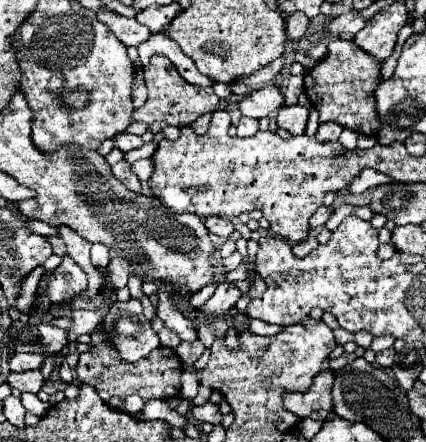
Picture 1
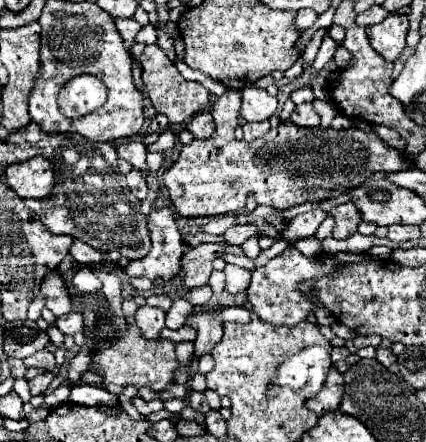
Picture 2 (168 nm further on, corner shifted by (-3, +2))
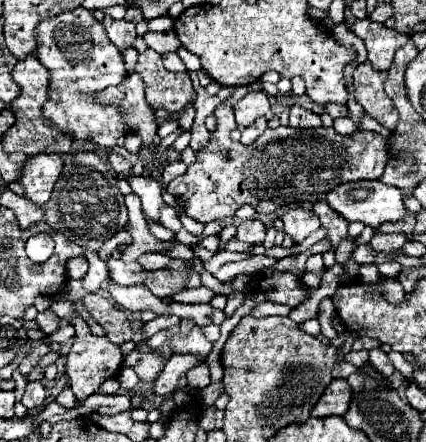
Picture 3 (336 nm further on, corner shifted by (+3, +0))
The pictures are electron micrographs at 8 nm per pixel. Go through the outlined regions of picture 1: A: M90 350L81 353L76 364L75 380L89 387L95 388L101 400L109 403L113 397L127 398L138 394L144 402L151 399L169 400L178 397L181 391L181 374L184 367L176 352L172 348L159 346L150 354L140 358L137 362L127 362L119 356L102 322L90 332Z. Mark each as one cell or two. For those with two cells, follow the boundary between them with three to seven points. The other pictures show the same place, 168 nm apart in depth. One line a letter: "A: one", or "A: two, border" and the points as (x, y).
A: one

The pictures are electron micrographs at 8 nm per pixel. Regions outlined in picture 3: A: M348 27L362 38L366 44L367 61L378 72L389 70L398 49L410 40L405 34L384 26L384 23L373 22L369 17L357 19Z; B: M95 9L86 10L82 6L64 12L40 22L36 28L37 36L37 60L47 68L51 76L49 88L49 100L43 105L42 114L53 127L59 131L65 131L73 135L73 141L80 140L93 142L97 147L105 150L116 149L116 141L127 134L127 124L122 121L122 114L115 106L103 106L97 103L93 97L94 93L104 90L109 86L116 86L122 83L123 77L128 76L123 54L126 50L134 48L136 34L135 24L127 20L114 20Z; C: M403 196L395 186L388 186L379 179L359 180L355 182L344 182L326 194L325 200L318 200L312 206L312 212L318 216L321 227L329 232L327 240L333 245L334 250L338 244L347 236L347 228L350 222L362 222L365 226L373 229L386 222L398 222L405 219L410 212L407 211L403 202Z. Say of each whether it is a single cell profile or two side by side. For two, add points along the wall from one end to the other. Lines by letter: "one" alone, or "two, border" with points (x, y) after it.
A: one
B: two, border (93, 11), (93, 16), (102, 24), (107, 37), (122, 55)
C: two, border (325, 200), (337, 211), (349, 222)

